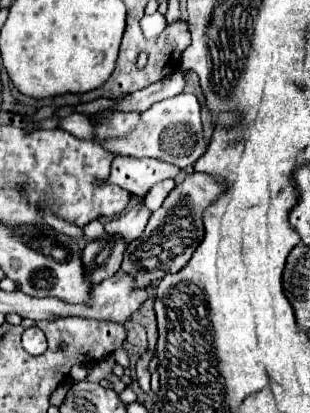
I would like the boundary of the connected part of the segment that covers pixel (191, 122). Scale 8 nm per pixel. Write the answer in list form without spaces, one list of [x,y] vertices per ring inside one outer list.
[[[177,94],[173,98],[161,100],[153,104],[147,112],[141,114],[141,122],[137,124],[137,132],[131,132],[127,138],[109,140],[105,148],[111,152],[121,152],[127,156],[149,156],[171,162],[179,168],[187,168],[197,162],[197,158],[205,152],[203,128],[201,128],[201,112],[199,102],[193,94]]]

